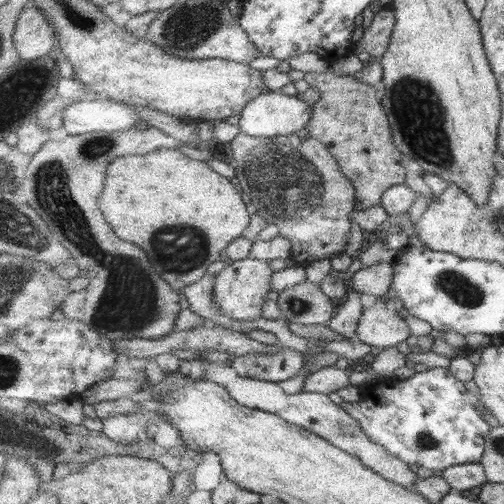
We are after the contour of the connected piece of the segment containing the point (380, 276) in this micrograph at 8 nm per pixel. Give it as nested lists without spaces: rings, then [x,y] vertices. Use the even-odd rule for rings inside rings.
[[[379,262],[365,267],[352,275],[352,288],[358,293],[372,294],[382,300],[390,291],[394,281],[394,270],[391,264]]]

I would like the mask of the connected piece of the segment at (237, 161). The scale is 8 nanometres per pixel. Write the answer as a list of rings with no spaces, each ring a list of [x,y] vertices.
[[[304,129],[289,136],[271,136],[271,138],[251,136],[242,130],[235,137],[235,140],[231,142],[231,151],[233,152],[232,159],[234,160],[235,176],[240,182],[239,187],[243,191],[246,199],[255,205],[257,212],[262,218],[265,216],[263,218],[265,222],[268,222],[269,225],[275,224],[280,229],[280,235],[288,238],[292,242],[292,255],[290,259],[292,260],[293,266],[309,266],[313,260],[331,259],[334,256],[339,256],[339,254],[346,252],[352,237],[351,230],[353,222],[351,220],[351,214],[357,209],[358,190],[356,189],[356,184],[341,170],[339,164],[337,164],[337,158],[309,130]]]

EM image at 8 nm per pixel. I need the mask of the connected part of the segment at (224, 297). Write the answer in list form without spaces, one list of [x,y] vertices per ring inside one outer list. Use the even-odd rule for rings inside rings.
[[[249,257],[238,261],[228,261],[228,266],[216,275],[214,292],[216,303],[225,314],[238,321],[259,318],[263,312],[263,304],[267,302],[267,294],[272,290],[273,273],[267,260]]]

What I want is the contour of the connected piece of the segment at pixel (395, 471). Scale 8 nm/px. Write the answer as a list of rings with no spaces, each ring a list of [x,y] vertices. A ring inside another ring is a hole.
[[[236,376],[236,388],[247,390],[245,396],[241,396],[239,400],[231,394],[233,388],[227,388],[229,396],[242,406],[251,408],[251,404],[255,402],[255,392],[253,388],[257,388],[257,394],[261,396],[261,408],[256,408],[269,413],[275,413],[282,416],[290,423],[301,425],[303,428],[318,434],[331,441],[331,444],[342,448],[345,452],[351,453],[353,456],[359,457],[363,464],[372,468],[376,473],[383,475],[387,480],[396,482],[403,485],[405,488],[415,490],[416,482],[419,480],[417,474],[409,468],[406,462],[400,458],[393,456],[384,446],[373,442],[367,434],[362,431],[360,424],[343,410],[339,404],[335,404],[333,400],[329,399],[327,394],[317,392],[305,392],[302,390],[300,393],[286,395],[284,391],[277,386],[275,382],[267,382],[267,380],[257,380],[246,378],[245,376]]]

